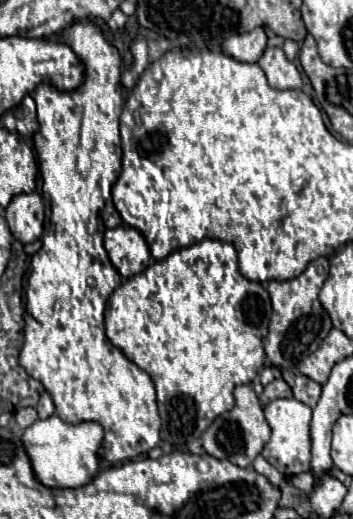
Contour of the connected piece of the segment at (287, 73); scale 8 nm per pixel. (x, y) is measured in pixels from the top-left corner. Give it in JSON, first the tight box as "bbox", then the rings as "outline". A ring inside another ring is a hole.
{"bbox":[258,49,302,89],"outline":[[[264,49],[258,65],[266,73],[266,79],[270,87],[274,89],[300,89],[302,87],[302,77],[294,63],[290,63],[284,55],[282,49]]]}

